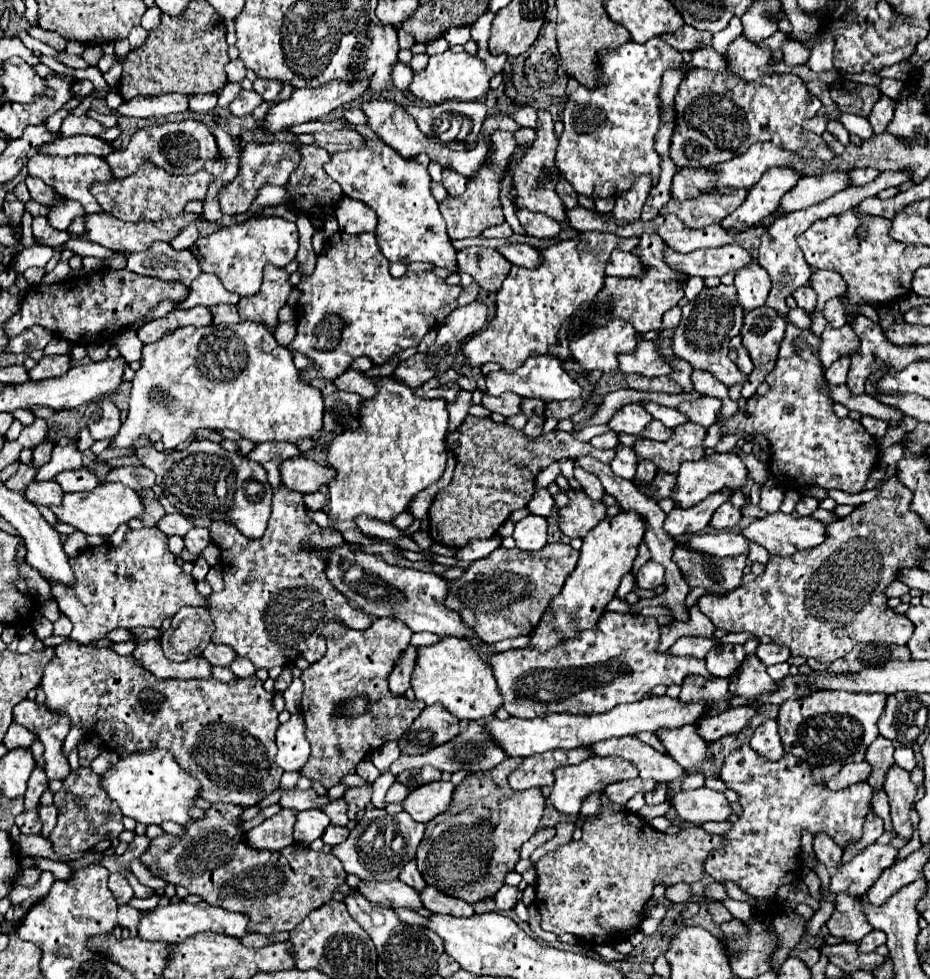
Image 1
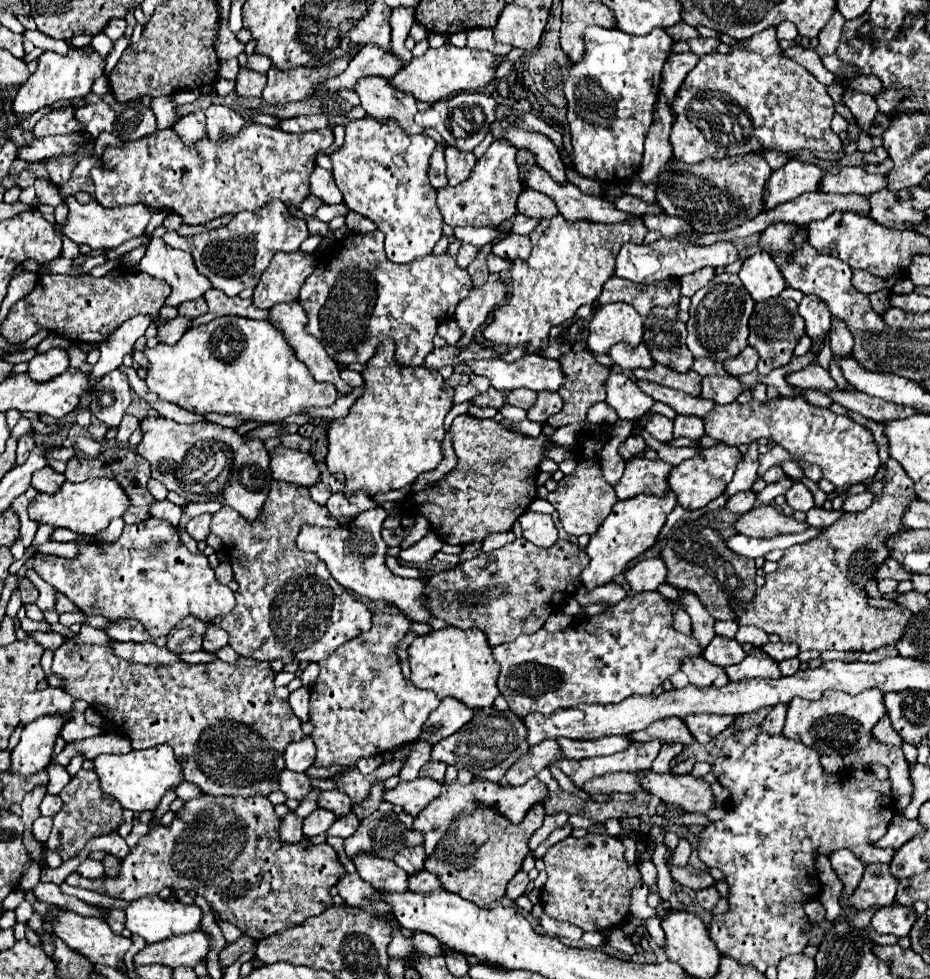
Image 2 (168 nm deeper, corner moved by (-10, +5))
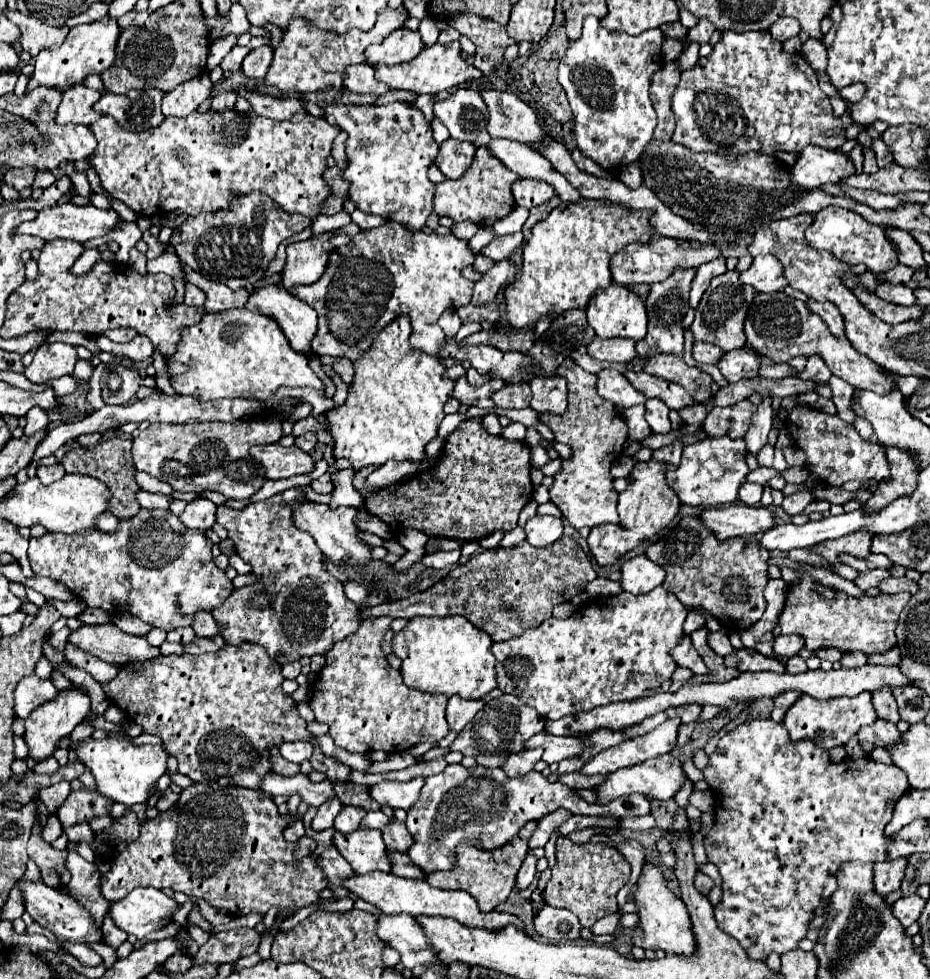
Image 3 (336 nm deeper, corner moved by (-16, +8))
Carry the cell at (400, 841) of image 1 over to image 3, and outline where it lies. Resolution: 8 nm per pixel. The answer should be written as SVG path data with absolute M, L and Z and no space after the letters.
M372 811L372 813L366 813L360 827L362 829L378 829L378 831L382 831L390 821L392 821L392 817L384 815L382 811Z

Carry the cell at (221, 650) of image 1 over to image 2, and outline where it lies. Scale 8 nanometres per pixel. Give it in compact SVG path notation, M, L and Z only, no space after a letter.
M208 624L206 632L202 636L202 648L206 652L216 652L218 648L222 648L226 644L228 644L228 634L222 628L218 628L214 624Z

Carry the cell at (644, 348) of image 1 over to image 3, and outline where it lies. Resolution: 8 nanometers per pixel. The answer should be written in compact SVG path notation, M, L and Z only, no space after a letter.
M594 339L588 345L588 353L594 359L600 361L618 361L618 363L626 363L626 361L634 361L636 359L636 341L632 339Z

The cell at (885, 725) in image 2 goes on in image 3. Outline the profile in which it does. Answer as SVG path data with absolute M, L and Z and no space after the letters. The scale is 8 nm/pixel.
M880 689L880 691L872 693L872 703L874 703L874 709L876 709L880 719L890 721L890 723L900 721L896 699L892 697L892 689Z

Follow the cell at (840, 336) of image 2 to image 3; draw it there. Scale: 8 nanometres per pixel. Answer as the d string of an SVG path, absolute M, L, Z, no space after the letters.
M808 299L808 309L812 311L812 313L816 313L816 315L820 315L824 321L826 321L826 325L830 327L830 331L836 335L836 337L840 337L840 335L844 335L844 321L842 321L842 317L840 317L840 311L836 309L836 305L832 305L832 303L816 303L816 301L812 301L812 299Z

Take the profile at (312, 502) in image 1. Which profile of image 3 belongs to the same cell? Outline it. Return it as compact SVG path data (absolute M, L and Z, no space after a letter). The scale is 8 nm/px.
M324 473L320 479L314 479L314 481L310 483L310 487L312 487L316 493L332 493L332 491L334 491L334 483L332 483L332 479L330 479L328 473Z

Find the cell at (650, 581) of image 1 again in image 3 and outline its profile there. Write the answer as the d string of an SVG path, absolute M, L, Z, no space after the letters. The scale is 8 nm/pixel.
M646 555L632 557L622 565L622 587L628 593L640 595L656 589L664 581L664 569Z

